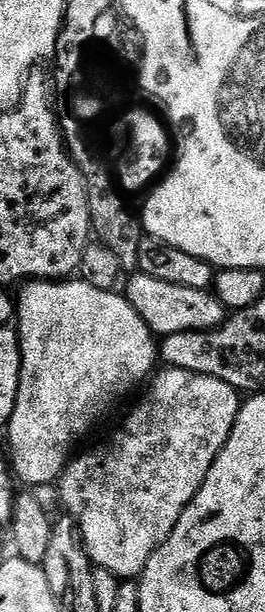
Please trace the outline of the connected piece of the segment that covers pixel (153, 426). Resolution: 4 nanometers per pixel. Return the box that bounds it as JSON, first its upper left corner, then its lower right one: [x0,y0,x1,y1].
[59,367,243,579]

